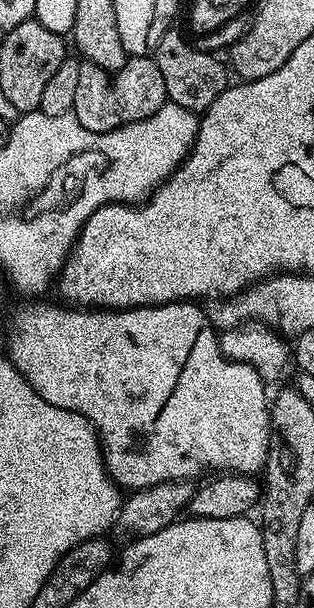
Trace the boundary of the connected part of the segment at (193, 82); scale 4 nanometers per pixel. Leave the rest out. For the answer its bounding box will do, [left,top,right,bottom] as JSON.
[153,31,229,115]

